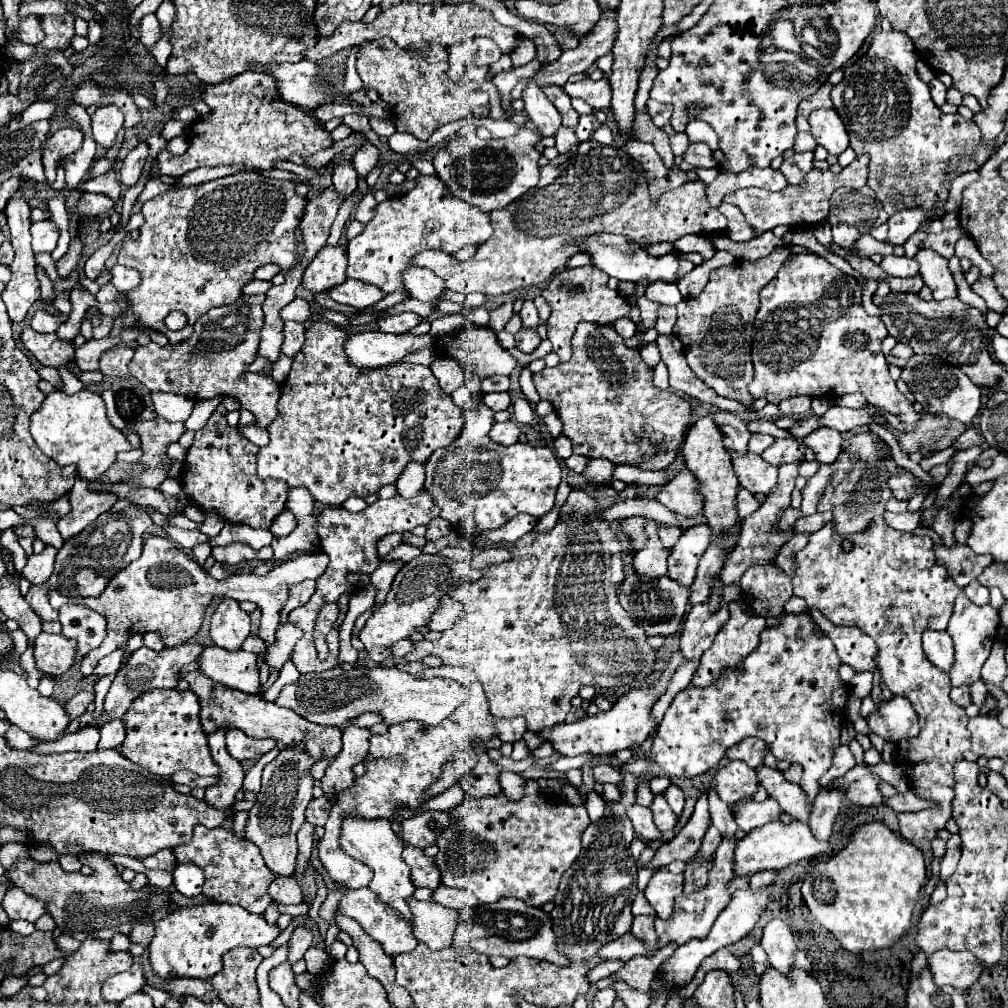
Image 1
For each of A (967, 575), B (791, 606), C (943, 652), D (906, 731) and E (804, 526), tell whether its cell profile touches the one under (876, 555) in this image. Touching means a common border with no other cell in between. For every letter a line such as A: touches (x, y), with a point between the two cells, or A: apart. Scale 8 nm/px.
A: touches (946, 567)
B: touches (803, 600)
C: touches (927, 655)
D: touches (915, 712)
E: touches (820, 528)

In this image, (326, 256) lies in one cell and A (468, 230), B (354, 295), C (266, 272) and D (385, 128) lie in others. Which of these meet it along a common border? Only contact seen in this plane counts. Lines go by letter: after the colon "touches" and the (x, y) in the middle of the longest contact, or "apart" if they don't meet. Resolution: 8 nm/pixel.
A: touches (347, 262)
B: touches (336, 285)
C: apart
D: apart

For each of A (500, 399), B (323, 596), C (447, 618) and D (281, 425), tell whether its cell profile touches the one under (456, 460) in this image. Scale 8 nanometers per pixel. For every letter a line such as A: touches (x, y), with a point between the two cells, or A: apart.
A: touches (487, 405)
B: touches (433, 500)
C: apart
D: touches (453, 441)

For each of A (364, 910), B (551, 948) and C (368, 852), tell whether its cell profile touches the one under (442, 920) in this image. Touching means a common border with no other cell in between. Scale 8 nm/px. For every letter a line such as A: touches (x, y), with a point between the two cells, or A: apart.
A: touches (414, 934)
B: touches (455, 929)
C: touches (410, 910)

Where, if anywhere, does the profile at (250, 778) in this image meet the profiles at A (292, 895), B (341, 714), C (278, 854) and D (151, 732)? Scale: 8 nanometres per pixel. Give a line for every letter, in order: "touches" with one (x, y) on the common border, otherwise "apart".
A: apart
B: apart
C: touches (263, 770)
D: apart

